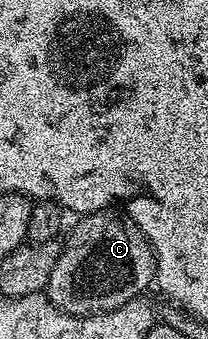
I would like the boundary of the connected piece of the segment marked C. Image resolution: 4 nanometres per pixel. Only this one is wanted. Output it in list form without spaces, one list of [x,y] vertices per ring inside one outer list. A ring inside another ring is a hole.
[[[115,213],[84,215],[78,220],[79,224],[72,229],[71,236],[69,236],[70,231],[66,236],[63,243],[63,252],[57,257],[57,265],[53,265],[53,273],[49,273],[49,281],[45,292],[46,299],[58,311],[76,317],[108,315],[110,311],[115,311],[126,303],[136,302],[142,296],[139,294],[147,286],[152,286],[155,278],[155,253],[151,249],[151,244],[136,229],[134,223],[124,221],[122,218],[119,220],[117,216],[111,214]],[[95,266],[99,266],[99,271],[103,276],[100,279],[87,280],[87,275],[94,273]]]

